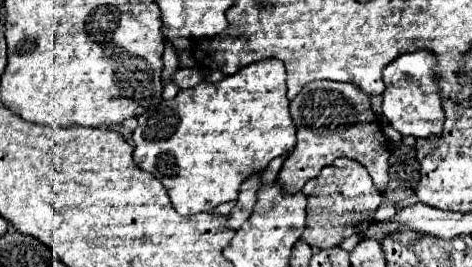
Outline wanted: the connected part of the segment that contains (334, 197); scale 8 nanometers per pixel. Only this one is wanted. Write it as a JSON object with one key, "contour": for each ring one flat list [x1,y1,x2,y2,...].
{"contour":[[344,157,336,159,332,165,326,165,318,177,304,185,302,193,308,199,308,215,300,239,310,247,320,249,336,247,350,235,362,235,368,225,374,223,374,211,382,201,382,195,376,191,366,167]]}

